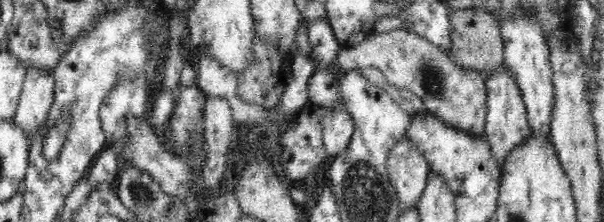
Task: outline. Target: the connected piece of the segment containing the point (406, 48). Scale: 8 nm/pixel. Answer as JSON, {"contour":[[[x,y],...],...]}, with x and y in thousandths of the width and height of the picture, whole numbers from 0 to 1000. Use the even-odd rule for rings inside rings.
{"contour":[[[672,131],[619,149],[601,194],[565,221],[558,243],[558,315],[579,320],[618,302],[636,333],[641,378],[680,405],[700,450],[700,477],[738,559],[778,608],[801,608],[806,518],[806,396],[796,324],[770,324],[750,248],[699,162]]]}

